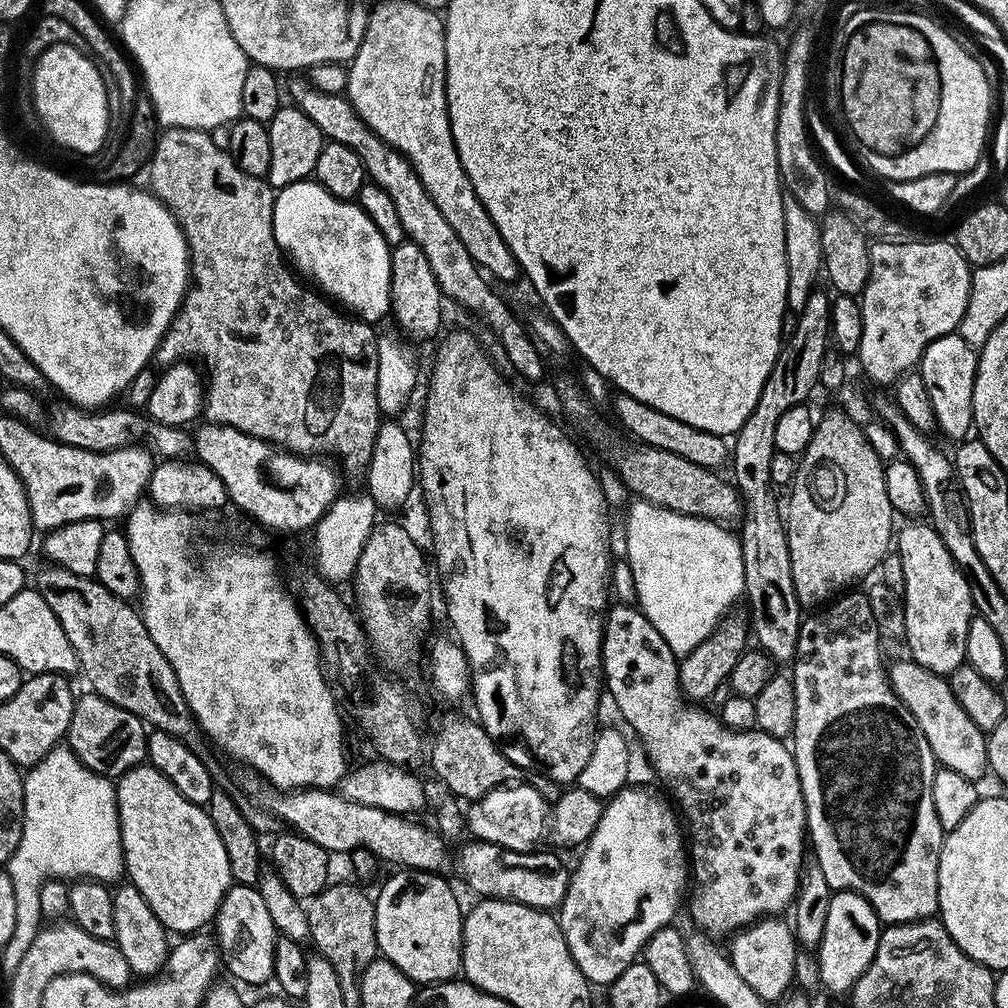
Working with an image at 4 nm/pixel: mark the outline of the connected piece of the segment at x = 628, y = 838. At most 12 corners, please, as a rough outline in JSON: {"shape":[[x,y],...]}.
{"shape":[[621,788],[558,919],[611,986],[675,921],[690,880],[673,805]]}

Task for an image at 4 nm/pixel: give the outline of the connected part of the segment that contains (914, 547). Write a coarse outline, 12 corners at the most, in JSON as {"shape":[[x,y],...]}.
{"shape":[[908,522],[903,639],[951,677],[966,662],[970,586],[931,523]]}

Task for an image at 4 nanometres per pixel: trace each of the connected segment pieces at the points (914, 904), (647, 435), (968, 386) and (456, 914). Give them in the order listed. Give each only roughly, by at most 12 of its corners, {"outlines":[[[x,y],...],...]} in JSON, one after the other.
{"outlines":[[[867,595],[800,622],[814,862],[881,925],[939,913],[938,763]],[[625,392],[611,401],[625,430],[703,468],[729,463],[729,441]],[[958,334],[930,342],[918,365],[936,428],[974,428],[977,349]],[[440,872],[375,893],[376,946],[417,986],[461,971],[464,916]]]}

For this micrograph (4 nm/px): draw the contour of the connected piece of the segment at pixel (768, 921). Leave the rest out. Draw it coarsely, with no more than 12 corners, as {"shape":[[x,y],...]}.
{"shape":[[784,918],[731,937],[731,962],[764,1001],[783,1001],[798,943]]}

